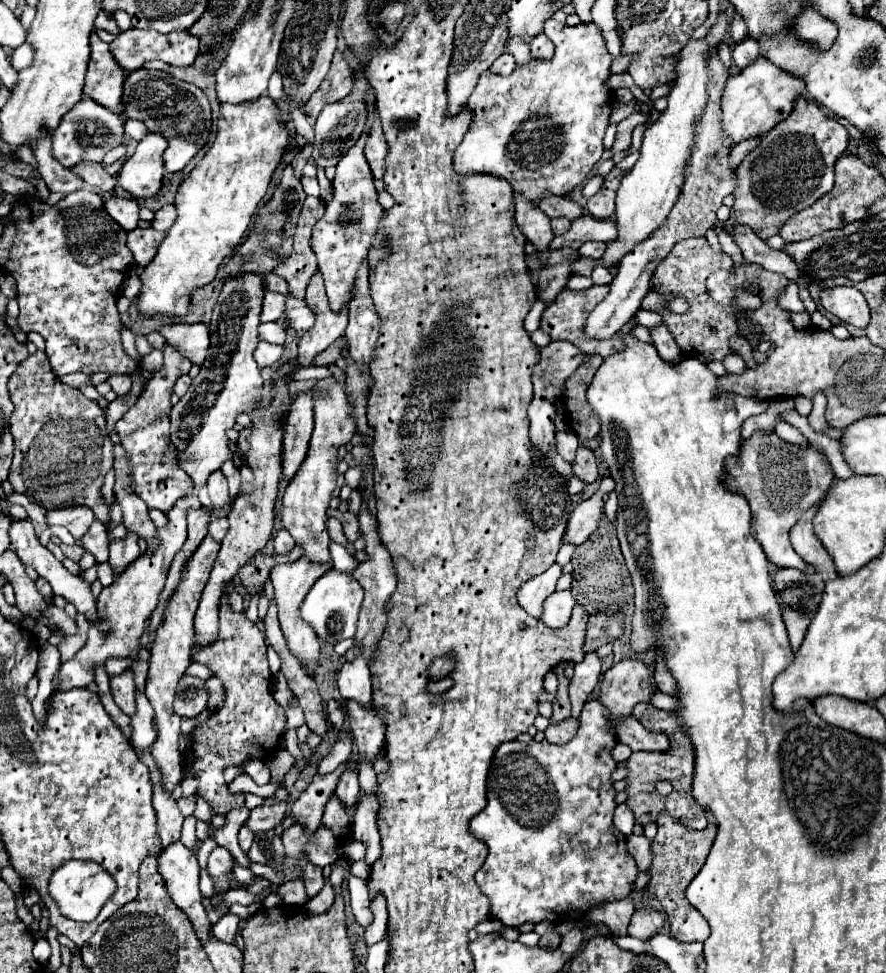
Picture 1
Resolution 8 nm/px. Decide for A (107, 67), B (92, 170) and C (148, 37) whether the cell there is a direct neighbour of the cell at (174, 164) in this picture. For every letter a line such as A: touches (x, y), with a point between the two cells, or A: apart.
A: touches (121, 94)
B: apart
C: touches (134, 70)

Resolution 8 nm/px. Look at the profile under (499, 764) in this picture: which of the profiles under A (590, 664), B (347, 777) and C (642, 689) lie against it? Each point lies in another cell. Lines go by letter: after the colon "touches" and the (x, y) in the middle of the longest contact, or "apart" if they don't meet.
A: touches (581, 708)
B: apart
C: touches (608, 714)

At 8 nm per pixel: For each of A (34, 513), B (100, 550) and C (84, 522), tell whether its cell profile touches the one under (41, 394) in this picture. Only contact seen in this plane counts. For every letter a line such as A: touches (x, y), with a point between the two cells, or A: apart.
A: touches (38, 504)
B: touches (100, 521)
C: touches (74, 505)

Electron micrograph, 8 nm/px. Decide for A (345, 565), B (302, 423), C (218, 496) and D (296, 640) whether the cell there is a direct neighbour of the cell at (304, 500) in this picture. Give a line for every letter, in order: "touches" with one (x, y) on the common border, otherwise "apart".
A: touches (329, 551)
B: touches (310, 437)
C: apart
D: touches (314, 562)

